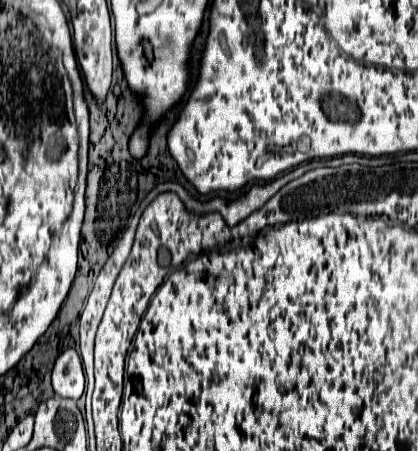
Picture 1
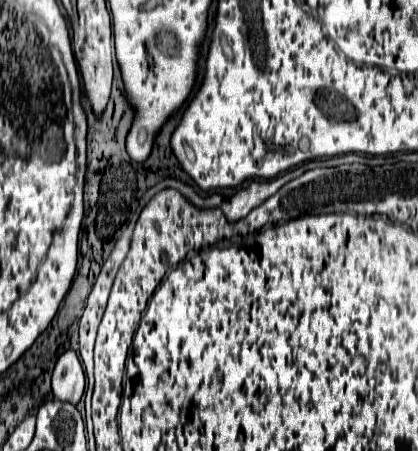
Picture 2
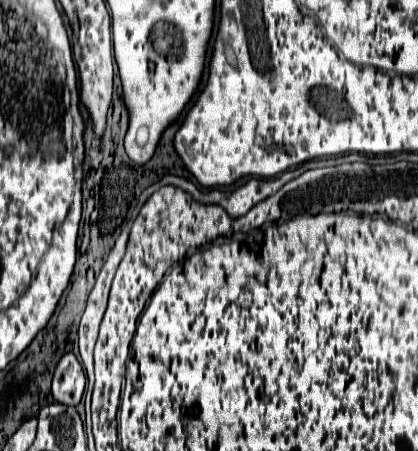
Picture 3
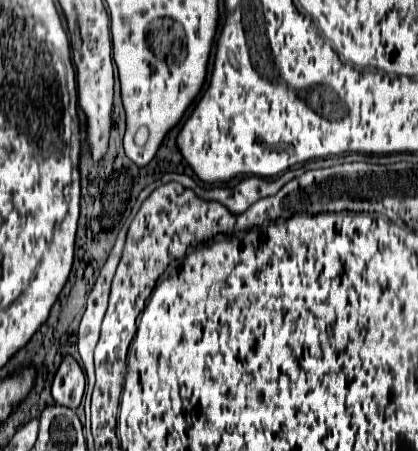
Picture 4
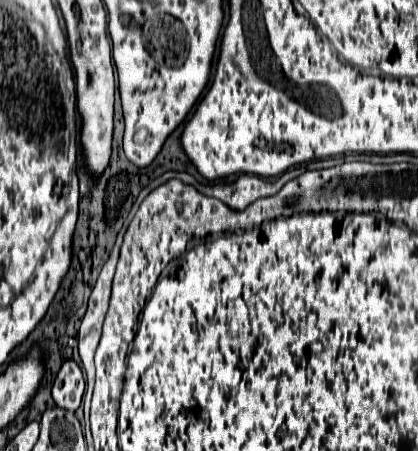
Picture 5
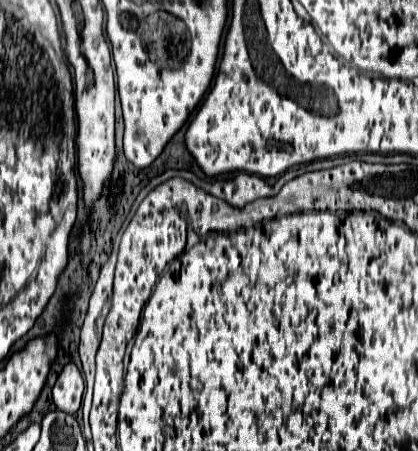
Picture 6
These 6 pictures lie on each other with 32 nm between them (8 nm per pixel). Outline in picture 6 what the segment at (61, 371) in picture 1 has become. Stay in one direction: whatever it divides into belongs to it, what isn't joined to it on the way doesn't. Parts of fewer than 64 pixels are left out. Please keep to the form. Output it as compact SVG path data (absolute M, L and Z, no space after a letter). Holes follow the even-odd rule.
M70 362L62 368L52 388L52 398L54 398L56 408L68 414L74 414L80 408L82 392L84 392L84 378L80 370L76 368L76 364Z

